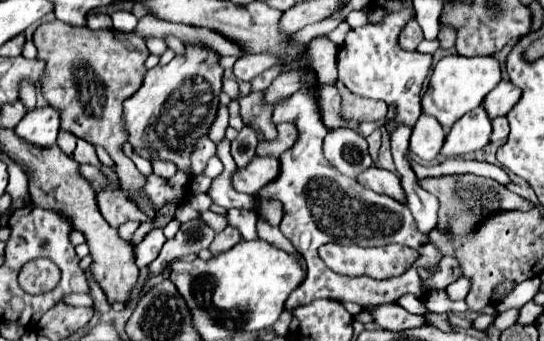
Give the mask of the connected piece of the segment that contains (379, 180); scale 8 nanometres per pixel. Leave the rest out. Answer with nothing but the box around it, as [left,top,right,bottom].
[357,166,405,202]

